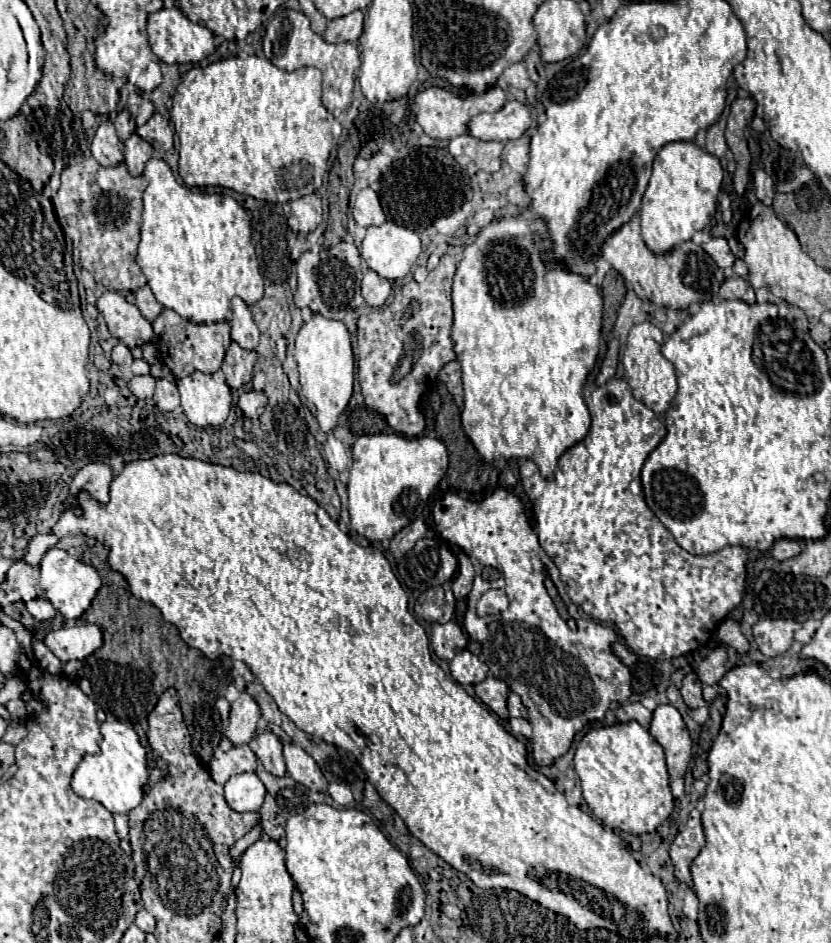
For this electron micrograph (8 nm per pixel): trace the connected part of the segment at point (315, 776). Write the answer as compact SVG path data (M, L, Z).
M285 743L283 757L287 763L287 775L293 777L297 783L305 785L311 791L319 791L327 795L327 779L321 773L319 765L315 769L315 759L309 757L301 747L293 743Z

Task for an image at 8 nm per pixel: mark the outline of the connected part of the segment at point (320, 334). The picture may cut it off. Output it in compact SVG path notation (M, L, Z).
M313 315L311 321L305 323L297 333L295 361L299 369L301 391L307 397L309 411L319 421L323 433L333 431L341 411L347 407L353 393L355 361L353 361L351 337L347 327L341 321L331 321L331 319L323 319L321 315Z

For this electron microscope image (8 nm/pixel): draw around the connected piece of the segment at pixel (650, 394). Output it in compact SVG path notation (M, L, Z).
M639 323L629 331L625 353L623 353L623 367L625 367L625 381L631 385L635 399L645 403L657 415L663 415L671 405L677 393L675 369L673 365L661 355L661 347L665 343L663 331L653 323Z

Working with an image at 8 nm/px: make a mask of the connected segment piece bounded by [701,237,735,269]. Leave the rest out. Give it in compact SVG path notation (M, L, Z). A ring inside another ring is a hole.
M711 237L701 247L715 259L715 263L719 263L719 267L723 267L723 269L733 267L735 257L733 257L733 253L731 253L731 249L729 249L729 245L727 245L727 241L723 237Z

